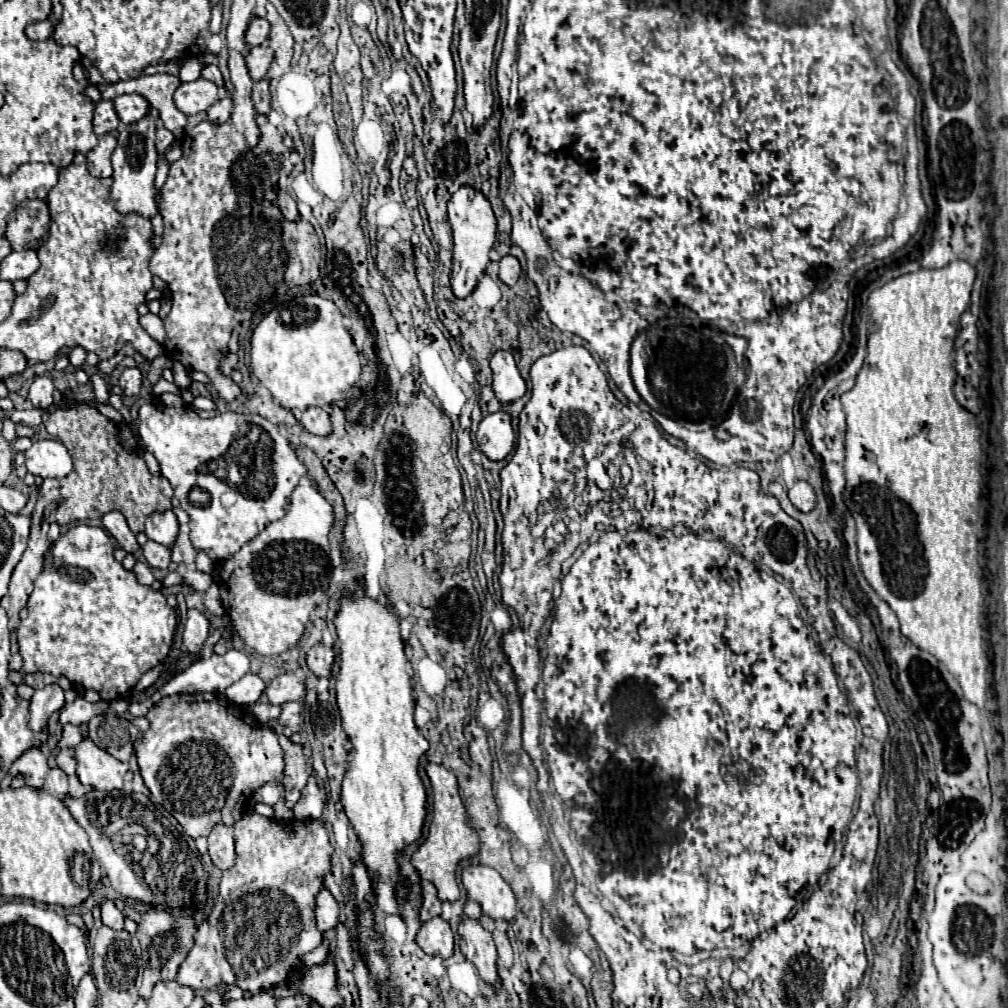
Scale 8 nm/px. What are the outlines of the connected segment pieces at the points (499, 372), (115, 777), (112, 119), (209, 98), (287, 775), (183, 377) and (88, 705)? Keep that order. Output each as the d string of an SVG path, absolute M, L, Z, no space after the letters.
M498 350L490 358L490 368L494 370L494 392L500 402L514 402L526 394L526 382L520 376L512 352Z
M82 740L76 748L78 768L76 774L84 786L92 786L94 790L116 790L122 788L124 776L128 772L128 764L116 760L106 750L98 748L90 740Z
M100 100L94 106L94 132L96 136L106 134L106 132L116 132L118 130L118 114L114 110L114 102L112 100Z
M198 78L188 84L180 84L174 92L174 102L180 112L186 116L198 114L210 108L218 100L218 88L214 82L208 82L204 78Z
M278 734L278 740L286 754L284 756L286 768L284 768L284 780L282 780L284 790L286 790L286 806L294 806L298 802L298 798L302 796L302 788L308 782L306 756L304 756L304 748L300 744L294 744L284 734Z
M180 362L172 364L172 374L174 376L174 384L180 388L180 396L186 404L192 404L192 392L190 392L190 372Z
M78 694L78 698L70 704L66 704L62 710L60 710L60 722L66 724L86 724L92 716L96 714L106 714L110 708L110 704L106 700L98 700L98 702L88 702L82 694Z

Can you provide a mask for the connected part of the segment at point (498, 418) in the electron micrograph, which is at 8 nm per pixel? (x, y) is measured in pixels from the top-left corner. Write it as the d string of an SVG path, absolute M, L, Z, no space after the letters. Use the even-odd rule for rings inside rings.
M504 410L486 414L478 426L476 440L480 444L480 450L490 460L504 460L514 448L514 430L510 414Z

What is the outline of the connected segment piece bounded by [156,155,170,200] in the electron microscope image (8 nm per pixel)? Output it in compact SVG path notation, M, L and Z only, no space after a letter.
M165 155L158 156L158 174L156 174L156 188L158 188L158 200L160 200L160 188L162 188L162 184L164 184L164 180L166 180L166 176L168 176L169 172L168 160L166 160Z

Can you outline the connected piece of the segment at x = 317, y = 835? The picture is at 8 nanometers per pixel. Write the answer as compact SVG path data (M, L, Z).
M246 814L234 824L236 834L236 864L224 870L220 880L220 894L210 916L198 926L194 934L194 948L180 964L176 982L194 990L210 990L222 984L236 984L244 992L258 992L280 982L290 982L302 968L302 956L322 944L322 932L314 920L314 900L322 890L324 876L330 872L330 858L334 848L328 838L326 824L320 820L292 820L282 822Z

